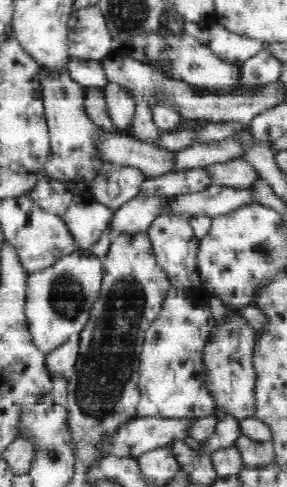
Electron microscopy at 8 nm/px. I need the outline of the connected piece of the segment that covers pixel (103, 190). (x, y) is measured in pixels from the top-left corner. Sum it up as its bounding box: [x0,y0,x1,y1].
[93,163,145,217]

